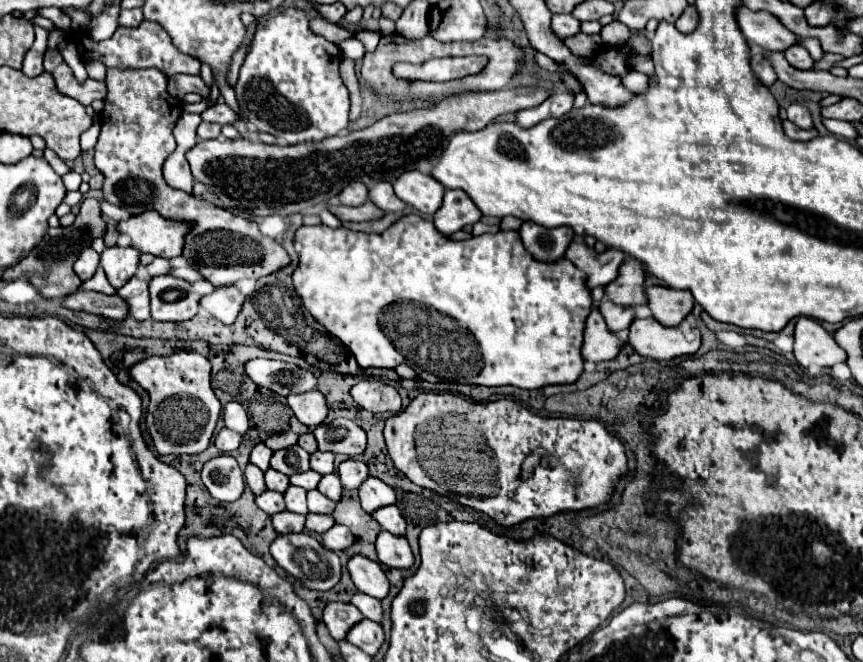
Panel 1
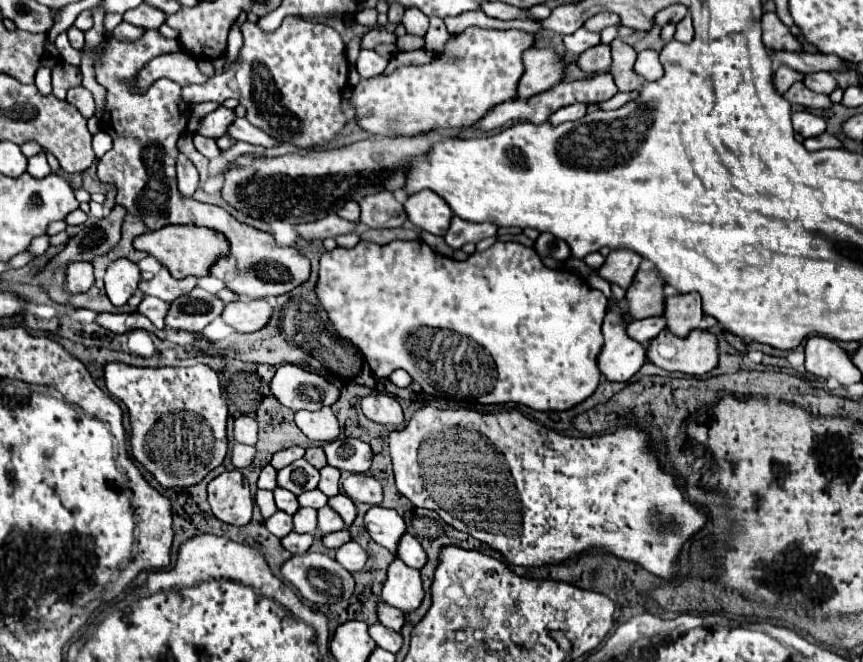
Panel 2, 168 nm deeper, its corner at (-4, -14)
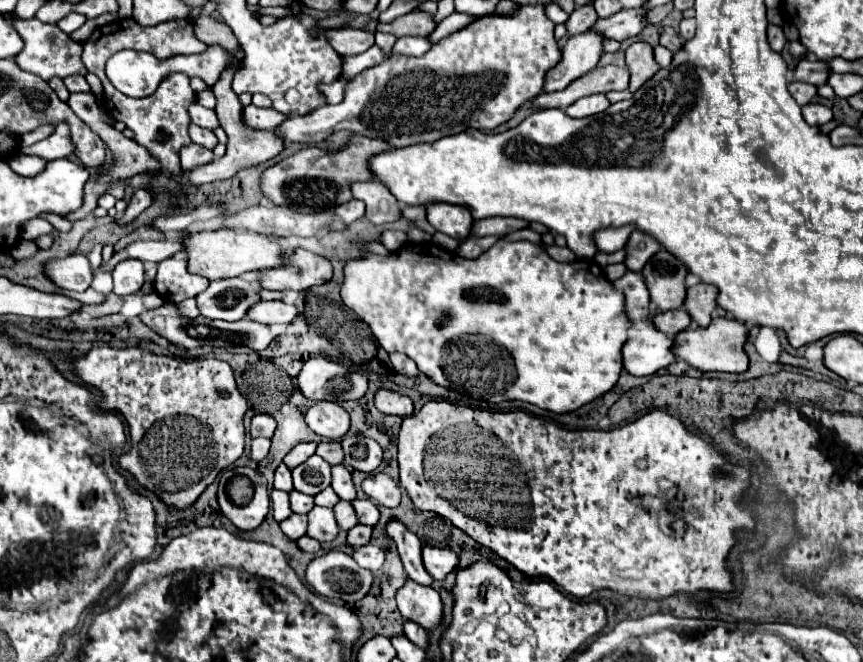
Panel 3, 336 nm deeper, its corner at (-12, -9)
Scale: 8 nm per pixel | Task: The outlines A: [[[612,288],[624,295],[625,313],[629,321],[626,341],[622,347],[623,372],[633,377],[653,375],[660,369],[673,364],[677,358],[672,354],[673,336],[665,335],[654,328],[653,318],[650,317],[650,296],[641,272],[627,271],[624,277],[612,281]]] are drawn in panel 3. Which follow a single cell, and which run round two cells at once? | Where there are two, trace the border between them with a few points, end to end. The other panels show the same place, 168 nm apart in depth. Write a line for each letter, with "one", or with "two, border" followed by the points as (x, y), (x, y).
A: one

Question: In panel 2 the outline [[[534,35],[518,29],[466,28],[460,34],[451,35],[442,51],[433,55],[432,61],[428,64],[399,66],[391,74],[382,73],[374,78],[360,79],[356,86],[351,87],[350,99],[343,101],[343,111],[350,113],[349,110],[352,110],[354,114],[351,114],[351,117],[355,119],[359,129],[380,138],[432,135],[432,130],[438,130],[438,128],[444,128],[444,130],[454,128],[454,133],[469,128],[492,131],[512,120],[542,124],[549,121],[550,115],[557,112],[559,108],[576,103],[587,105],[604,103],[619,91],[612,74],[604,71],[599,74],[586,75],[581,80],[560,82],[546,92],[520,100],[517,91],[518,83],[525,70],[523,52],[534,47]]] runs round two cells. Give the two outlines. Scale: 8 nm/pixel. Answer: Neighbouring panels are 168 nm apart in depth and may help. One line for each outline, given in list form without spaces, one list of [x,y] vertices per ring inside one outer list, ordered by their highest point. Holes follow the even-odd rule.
[[[466,28],[460,34],[451,35],[442,51],[433,55],[428,64],[399,66],[391,74],[360,79],[356,86],[351,87],[350,99],[343,101],[343,111],[350,113],[352,110],[354,114],[351,117],[359,129],[380,138],[432,135],[432,130],[438,128],[454,128],[454,133],[474,128],[494,106],[519,100],[518,83],[525,70],[523,52],[534,47],[534,35],[518,29]]]
[[[609,71],[586,75],[586,77],[581,80],[560,82],[546,90],[546,92],[541,92],[541,94],[534,95],[526,100],[519,99],[508,103],[502,102],[502,104],[498,104],[498,106],[494,106],[492,110],[489,110],[489,112],[484,115],[484,118],[482,118],[480,122],[477,122],[474,128],[480,131],[492,131],[496,128],[501,128],[502,125],[507,124],[507,122],[512,122],[512,120],[542,124],[549,121],[550,115],[552,115],[553,112],[557,112],[559,108],[564,108],[564,106],[570,106],[570,104],[576,103],[587,105],[604,103],[614,97],[618,91],[612,74],[609,74]]]

